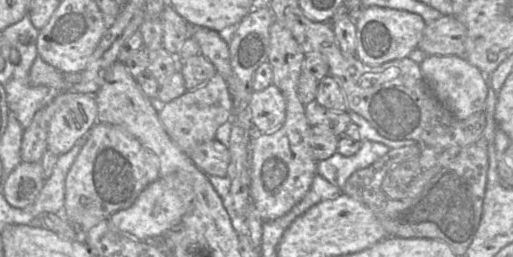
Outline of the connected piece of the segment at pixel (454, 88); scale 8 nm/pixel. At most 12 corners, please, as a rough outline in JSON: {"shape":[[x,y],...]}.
{"shape":[[427,56],[421,72],[459,120],[485,112],[488,80],[459,56]]}

